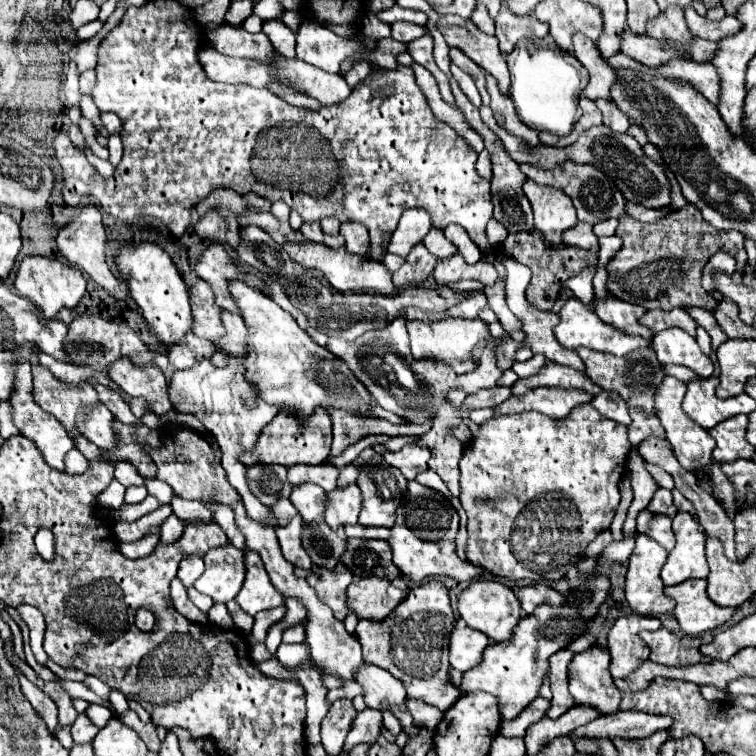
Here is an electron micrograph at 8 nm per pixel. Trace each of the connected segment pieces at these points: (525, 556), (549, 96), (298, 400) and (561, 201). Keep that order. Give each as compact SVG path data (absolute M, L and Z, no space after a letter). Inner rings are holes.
M581 404L575 406L571 410L571 414L563 420L555 420L549 418L541 412L521 412L521 414L509 414L509 416L495 416L491 420L487 420L481 426L481 434L477 438L473 438L459 462L461 468L461 506L469 516L469 540L467 540L467 560L475 566L481 566L485 570L489 570L495 576L505 576L509 580L557 580L563 578L569 568L585 554L585 548L589 546L591 540L595 540L603 530L609 528L613 516L615 516L615 508L619 506L619 482L625 474L625 462L627 462L627 454L629 454L629 442L627 442L627 428L619 422L607 420L603 416L599 416L599 412L591 406L591 404Z
M519 44L509 56L507 66L511 72L511 88L509 98L515 104L515 110L523 124L537 132L551 132L557 136L565 136L571 132L575 124L575 114L578 108L579 94L583 93L589 81L589 74L582 64L571 53L562 51L559 48L547 48L547 46L535 46ZM515 54L533 54L525 56L517 62Z
M243 282L229 284L231 294L241 310L247 324L247 346L249 354L245 358L247 380L253 382L259 398L273 406L287 406L297 412L299 420L309 420L315 408L343 408L361 414L371 414L371 394L353 372L335 358L327 348L313 342L313 338L295 322L295 318L281 310L263 292L249 288Z
M533 180L523 184L523 192L535 214L535 230L543 234L549 246L559 246L563 242L563 232L579 222L571 198L561 190L541 186Z

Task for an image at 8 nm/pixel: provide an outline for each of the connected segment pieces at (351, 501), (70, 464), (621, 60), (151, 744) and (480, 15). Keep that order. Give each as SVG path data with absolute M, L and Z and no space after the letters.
M355 484L347 486L345 490L333 490L327 496L329 496L329 506L325 512L325 522L333 530L357 522L363 504L361 504L361 490Z
M73 448L67 456L65 456L65 466L69 474L77 474L77 472L85 472L85 468L89 466L89 460L77 450Z
M615 54L611 60L609 60L609 64L611 64L611 68L615 68L615 70L621 70L621 68L627 68L627 70L635 70L635 72L645 72L645 70L649 70L649 68L643 68L639 62L635 62L635 60L631 60L631 58L627 58L625 54Z
M133 722L133 728L135 728L135 732L143 738L143 742L147 744L147 748L149 748L151 752L159 752L161 740L159 740L159 736L157 736L155 724L151 724L151 722L147 722L147 724L143 724L143 722Z
M479 4L479 6L475 8L475 12L471 14L471 20L475 22L475 26L477 26L481 32L487 32L489 36L495 34L495 22L493 22L493 18L489 18L487 8L485 8L483 4Z

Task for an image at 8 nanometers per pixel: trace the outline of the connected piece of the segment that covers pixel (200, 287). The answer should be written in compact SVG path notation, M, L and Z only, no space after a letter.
M197 280L191 290L191 308L195 316L193 334L199 338L207 338L211 342L219 340L225 334L221 322L221 308L215 304L215 294L205 280Z

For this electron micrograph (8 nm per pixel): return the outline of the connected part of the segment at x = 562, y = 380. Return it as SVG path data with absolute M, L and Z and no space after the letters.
M549 362L545 368L541 368L539 374L535 374L531 378L519 378L515 382L515 386L511 388L511 394L519 398L525 392L529 392L533 388L541 388L541 386L573 388L573 390L581 390L581 392L587 392L587 394L593 394L593 396L597 396L601 392L601 388L591 378L587 378L583 372Z

